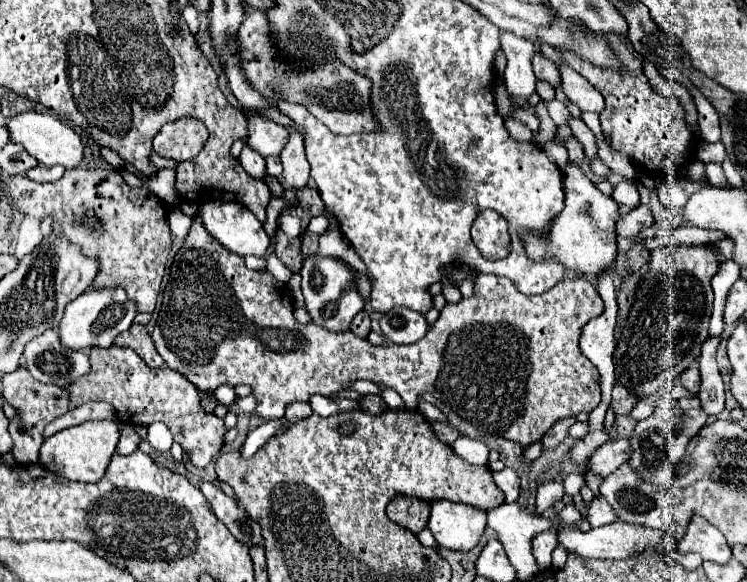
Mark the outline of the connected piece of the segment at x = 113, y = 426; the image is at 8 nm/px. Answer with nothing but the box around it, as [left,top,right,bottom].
[40,420,118,482]

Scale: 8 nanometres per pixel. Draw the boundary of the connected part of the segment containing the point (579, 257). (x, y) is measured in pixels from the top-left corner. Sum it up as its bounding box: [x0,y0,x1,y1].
[522,164,620,278]

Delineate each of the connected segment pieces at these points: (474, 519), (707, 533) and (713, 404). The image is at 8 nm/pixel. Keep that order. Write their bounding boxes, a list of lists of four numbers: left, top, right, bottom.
[[428,500,486,552],[678,518,730,564],[698,336,724,416]]

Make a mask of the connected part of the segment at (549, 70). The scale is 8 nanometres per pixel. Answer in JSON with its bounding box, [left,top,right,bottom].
[532,52,560,88]

